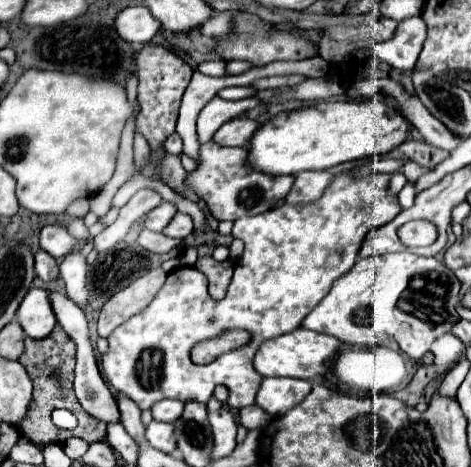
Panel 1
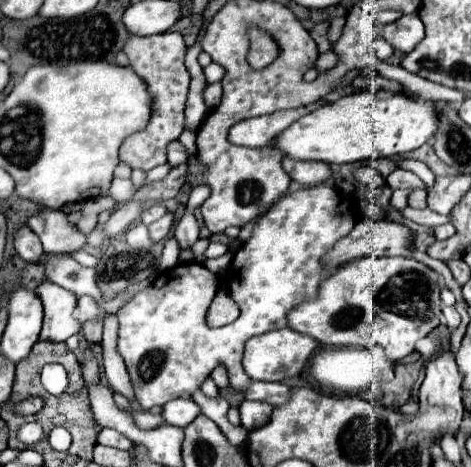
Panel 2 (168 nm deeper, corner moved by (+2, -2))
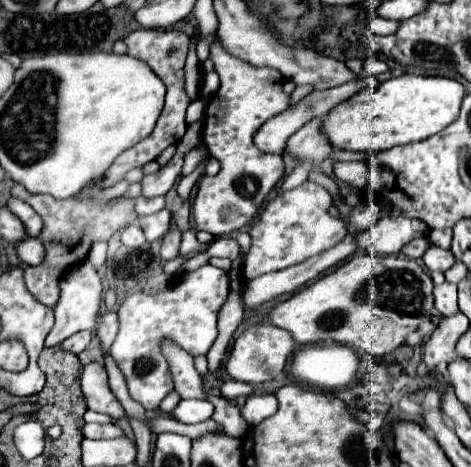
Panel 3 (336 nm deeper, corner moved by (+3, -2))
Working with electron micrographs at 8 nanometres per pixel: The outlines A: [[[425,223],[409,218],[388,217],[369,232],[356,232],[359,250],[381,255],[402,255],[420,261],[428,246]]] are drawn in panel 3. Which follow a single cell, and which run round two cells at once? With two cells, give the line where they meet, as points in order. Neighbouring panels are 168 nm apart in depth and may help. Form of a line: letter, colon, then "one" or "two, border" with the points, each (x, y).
A: two, border (426, 236), (417, 235), (411, 238), (400, 249), (400, 254)

